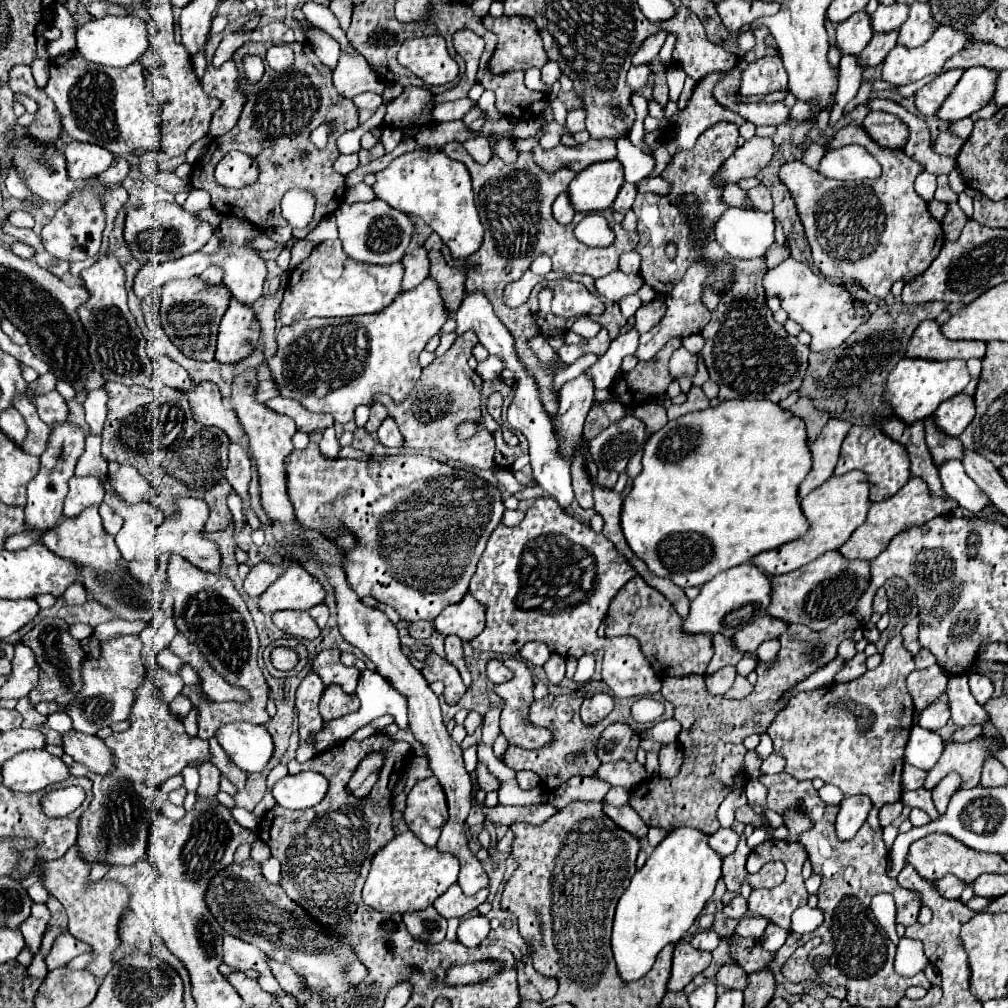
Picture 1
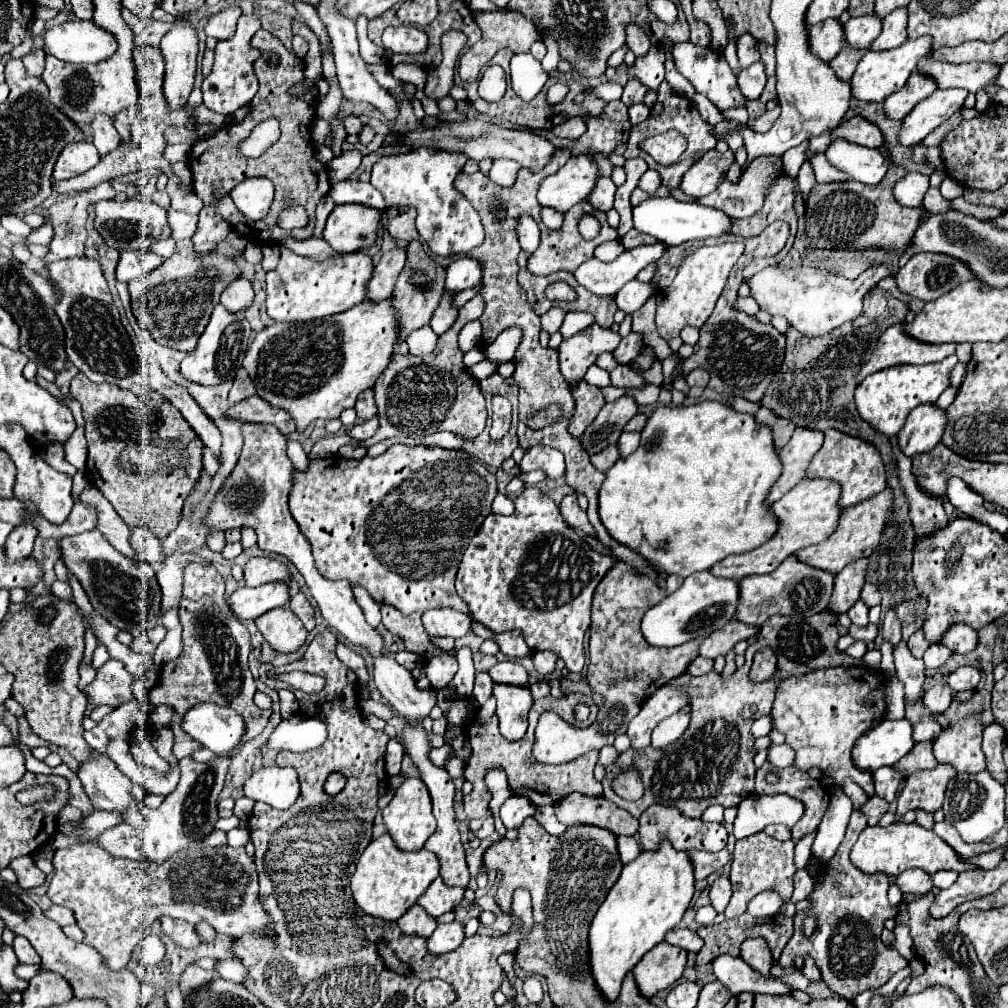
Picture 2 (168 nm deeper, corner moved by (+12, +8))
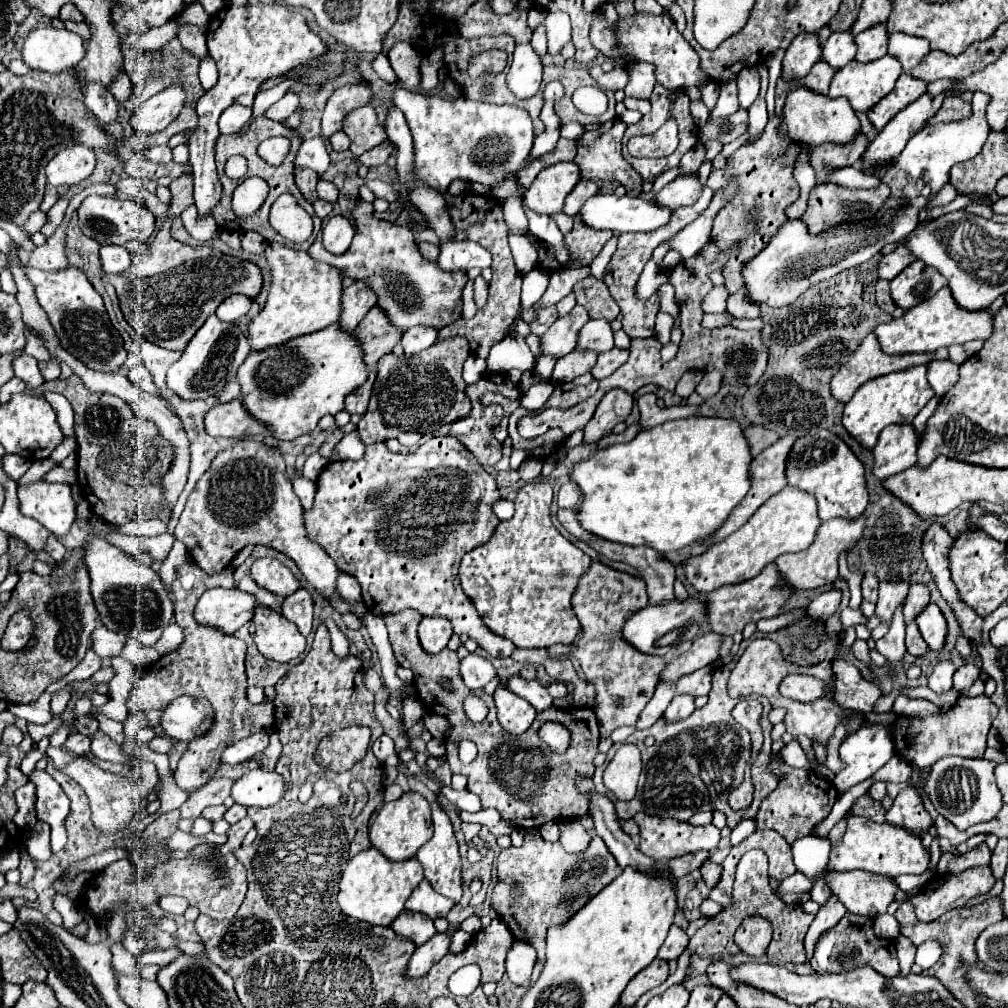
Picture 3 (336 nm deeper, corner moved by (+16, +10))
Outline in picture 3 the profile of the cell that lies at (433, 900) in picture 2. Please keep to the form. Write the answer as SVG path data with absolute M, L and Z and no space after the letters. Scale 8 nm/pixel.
M422 880L418 884L418 888L412 892L412 896L406 902L408 912L426 914L432 920L444 918L452 906L454 906L454 902L444 898L444 896L440 896L440 894L436 894L426 880Z

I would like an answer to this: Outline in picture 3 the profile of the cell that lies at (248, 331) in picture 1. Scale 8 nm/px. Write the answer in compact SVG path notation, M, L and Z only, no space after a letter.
M212 314L204 322L204 326L194 334L194 338L188 342L180 360L170 366L166 374L166 384L176 396L188 402L218 396L222 388L232 378L236 378L238 366L246 360L248 354L250 354L250 346L248 346L246 336L240 332L240 328L236 324L222 322L218 320L218 316Z

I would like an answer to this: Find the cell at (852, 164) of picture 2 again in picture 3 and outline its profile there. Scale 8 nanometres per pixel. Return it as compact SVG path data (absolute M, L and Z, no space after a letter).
M976 92L972 100L972 114L968 118L950 122L950 124L936 124L936 126L928 124L924 130L920 130L914 138L908 140L904 152L900 154L894 166L906 170L914 180L918 178L924 180L924 184L930 186L932 198L934 198L940 192L940 188L948 182L950 168L958 162L972 160L982 150L990 134L990 126L986 120L986 106L988 106L988 96L982 92Z

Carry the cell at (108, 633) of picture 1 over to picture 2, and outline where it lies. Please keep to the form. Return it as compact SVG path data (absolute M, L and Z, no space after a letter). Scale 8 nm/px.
M98 643L97 648L94 651L93 658L92 658L92 665L94 669L97 671L102 664L107 662L110 659L110 656L107 652L105 645L102 643Z

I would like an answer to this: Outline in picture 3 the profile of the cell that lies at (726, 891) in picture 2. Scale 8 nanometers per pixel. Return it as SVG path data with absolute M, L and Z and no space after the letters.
M706 860L702 866L700 866L700 874L702 874L702 880L706 882L708 888L714 888L720 880L720 872L722 872L722 866Z

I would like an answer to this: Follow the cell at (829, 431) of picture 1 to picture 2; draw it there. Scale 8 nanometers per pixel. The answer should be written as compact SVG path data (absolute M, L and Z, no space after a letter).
M796 428L790 442L780 450L780 460L784 464L784 472L778 478L778 482L772 486L768 494L768 502L780 500L788 490L792 490L808 470L808 464L812 462L812 456L820 450L820 444L824 440L822 432L816 432L812 428Z

